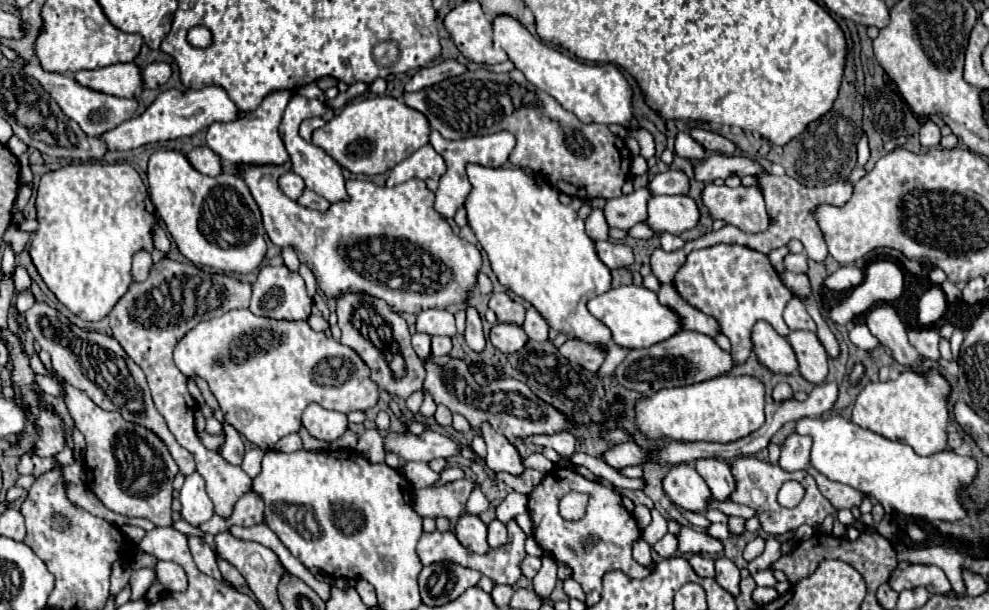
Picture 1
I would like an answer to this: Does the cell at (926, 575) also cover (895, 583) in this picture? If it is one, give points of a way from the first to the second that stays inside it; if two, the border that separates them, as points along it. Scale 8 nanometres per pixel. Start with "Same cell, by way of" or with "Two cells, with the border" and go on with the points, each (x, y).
Same cell, by way of (901, 578)

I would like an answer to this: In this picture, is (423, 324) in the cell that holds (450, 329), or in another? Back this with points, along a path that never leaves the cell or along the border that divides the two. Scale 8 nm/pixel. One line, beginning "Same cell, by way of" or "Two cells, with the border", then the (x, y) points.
Same cell, by way of (436, 325)

